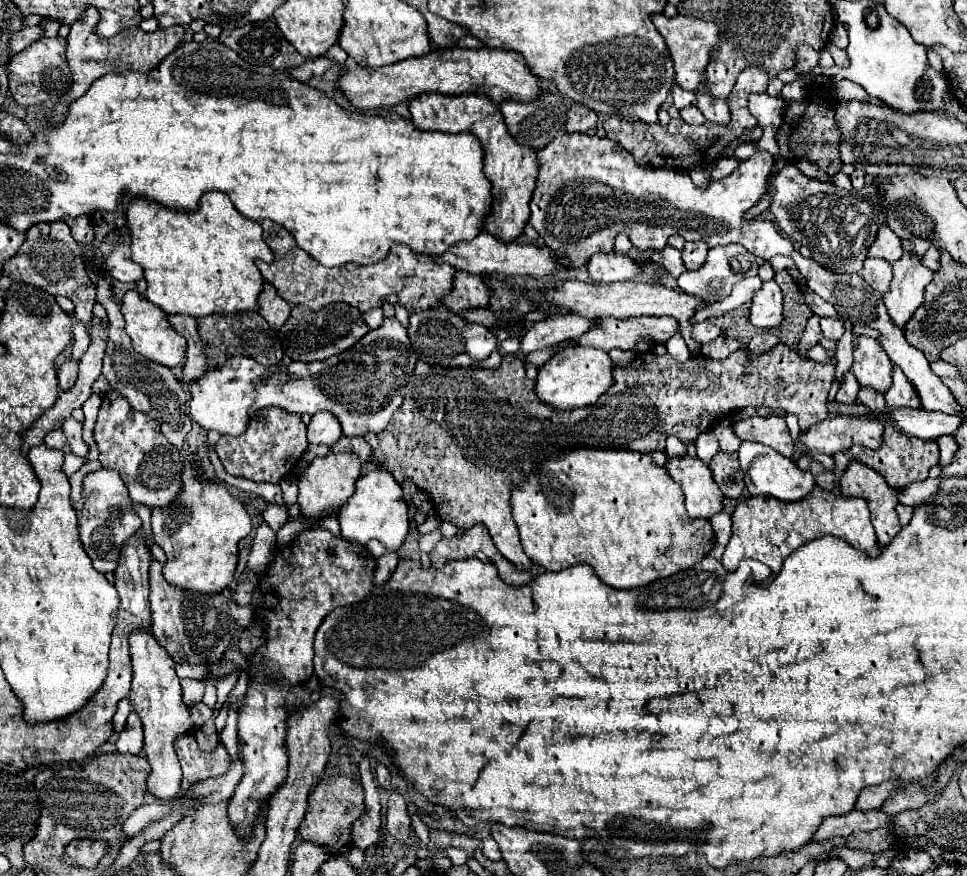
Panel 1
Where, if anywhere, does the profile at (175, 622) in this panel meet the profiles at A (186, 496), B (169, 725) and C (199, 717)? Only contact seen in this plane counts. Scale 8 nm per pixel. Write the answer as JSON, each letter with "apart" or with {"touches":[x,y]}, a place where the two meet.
{"A":{"touches":[183,590]},"B":{"touches":[162,646]},"C":"apart"}

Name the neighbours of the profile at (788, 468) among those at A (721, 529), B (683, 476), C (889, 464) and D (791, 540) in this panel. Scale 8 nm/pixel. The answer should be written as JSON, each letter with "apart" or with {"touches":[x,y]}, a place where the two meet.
{"A":"apart","B":"apart","C":"apart","D":{"touches":[785,500]}}

